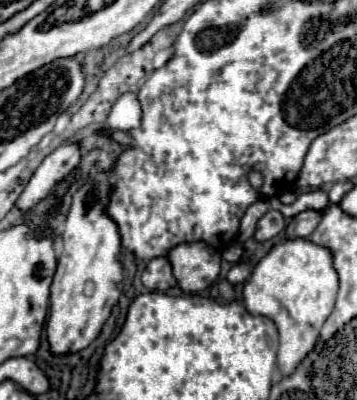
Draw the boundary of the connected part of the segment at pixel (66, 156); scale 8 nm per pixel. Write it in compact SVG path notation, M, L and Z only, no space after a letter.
M63 143L59 145L51 155L43 159L31 181L27 183L25 191L17 199L17 205L21 211L29 211L33 205L37 205L41 199L49 195L53 185L61 181L71 169L75 169L81 161L81 151L79 143Z

